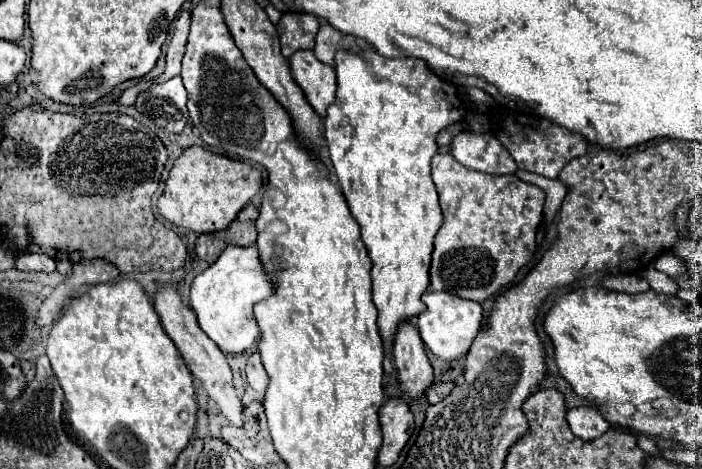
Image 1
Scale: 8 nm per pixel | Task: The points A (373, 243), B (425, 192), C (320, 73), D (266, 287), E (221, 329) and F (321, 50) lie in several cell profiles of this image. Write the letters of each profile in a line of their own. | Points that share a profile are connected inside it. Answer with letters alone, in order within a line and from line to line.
A B
C
D E
F

